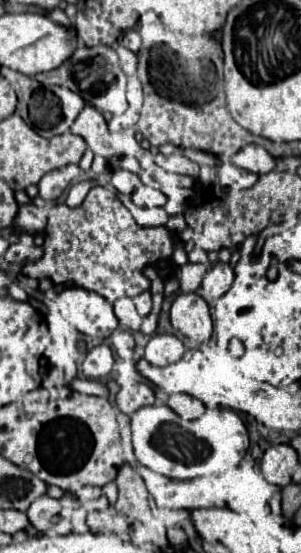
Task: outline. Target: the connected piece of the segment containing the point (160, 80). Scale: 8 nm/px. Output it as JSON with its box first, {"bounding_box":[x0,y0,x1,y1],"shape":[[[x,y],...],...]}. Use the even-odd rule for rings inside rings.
{"bounding_box":[137,36,265,154],"shape":[[[215,36],[191,38],[191,58],[187,60],[199,60],[197,70],[193,70],[193,62],[183,68],[187,60],[183,60],[181,54],[167,44],[143,44],[137,56],[137,76],[145,92],[137,128],[149,144],[161,146],[169,142],[181,148],[195,148],[211,154],[235,154],[247,144],[265,144],[265,138],[249,134],[231,118],[227,110],[223,94],[223,50]]]}

